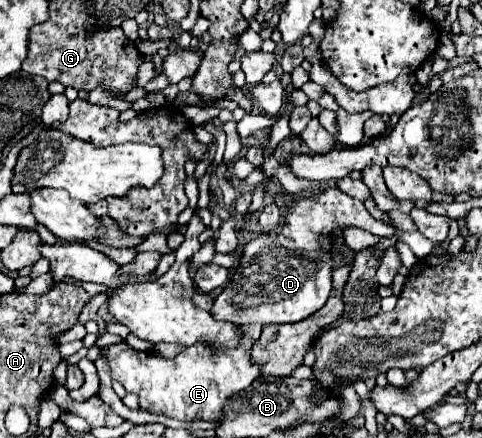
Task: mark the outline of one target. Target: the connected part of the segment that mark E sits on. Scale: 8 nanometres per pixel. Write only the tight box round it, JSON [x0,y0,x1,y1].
[104,326,262,422]

